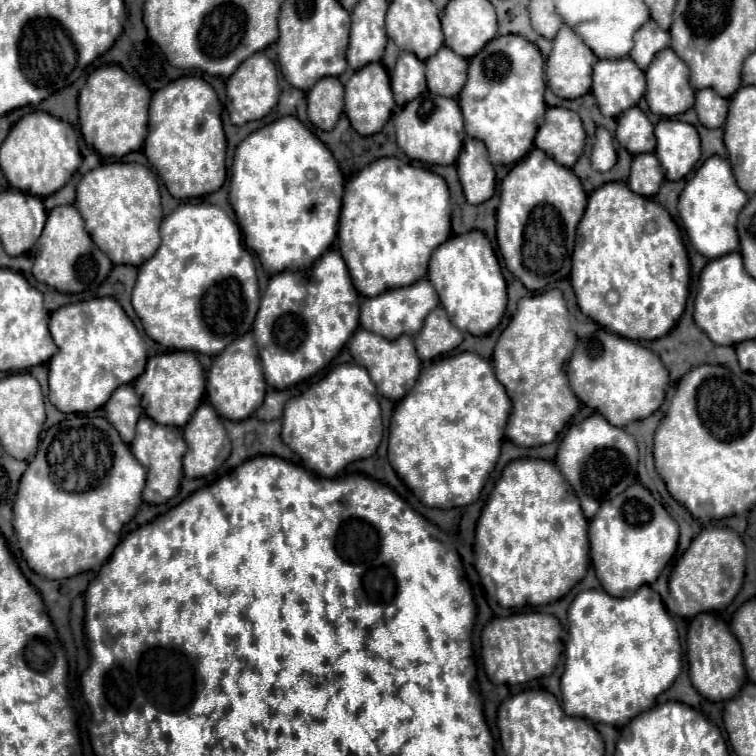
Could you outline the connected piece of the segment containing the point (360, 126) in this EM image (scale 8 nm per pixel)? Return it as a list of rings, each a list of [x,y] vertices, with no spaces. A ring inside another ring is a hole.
[[[371,62],[371,64],[363,66],[345,84],[345,114],[349,116],[351,126],[361,136],[377,134],[385,126],[385,122],[389,120],[393,106],[395,106],[395,102],[393,102],[393,96],[391,96],[389,74],[387,74],[387,70],[381,62]]]

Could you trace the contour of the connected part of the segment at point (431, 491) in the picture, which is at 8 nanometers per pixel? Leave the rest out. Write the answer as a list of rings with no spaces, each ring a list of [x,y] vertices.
[[[461,352],[421,368],[415,388],[397,402],[389,424],[389,462],[407,488],[433,508],[459,508],[475,502],[495,468],[511,410],[503,384],[495,378],[493,364],[475,352]]]

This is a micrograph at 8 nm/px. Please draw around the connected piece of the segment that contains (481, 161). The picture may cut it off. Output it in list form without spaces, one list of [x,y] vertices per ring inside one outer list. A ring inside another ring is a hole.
[[[465,138],[457,158],[457,174],[469,204],[481,204],[495,192],[495,170],[487,158],[487,148],[481,140]]]

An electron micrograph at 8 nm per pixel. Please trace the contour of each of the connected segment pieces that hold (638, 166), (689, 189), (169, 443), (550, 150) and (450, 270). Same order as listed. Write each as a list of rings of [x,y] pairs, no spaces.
[[[653,152],[633,156],[631,172],[627,178],[627,186],[633,192],[637,192],[641,196],[655,196],[661,182],[663,182],[663,172],[661,172],[659,160]]]
[[[721,156],[707,158],[695,172],[695,176],[687,182],[679,196],[679,216],[683,220],[685,232],[693,244],[693,248],[705,258],[719,258],[727,252],[739,250],[739,234],[737,234],[737,216],[747,204],[747,194],[737,186],[735,176],[731,172],[729,160]]]
[[[141,416],[137,424],[137,436],[131,444],[131,450],[135,458],[141,462],[141,466],[147,470],[147,482],[143,490],[143,500],[147,504],[163,504],[169,498],[173,498],[179,490],[179,482],[183,476],[181,460],[183,460],[183,432],[175,426],[163,426],[151,420],[149,416]]]
[[[547,108],[545,124],[535,136],[535,146],[557,164],[571,168],[585,146],[585,130],[579,116],[567,108]]]
[[[471,230],[467,234],[451,236],[439,248],[435,248],[429,262],[427,278],[437,290],[441,306],[445,308],[449,320],[459,330],[473,336],[483,336],[501,322],[507,306],[505,278],[501,274],[501,266],[491,240],[483,232]]]

